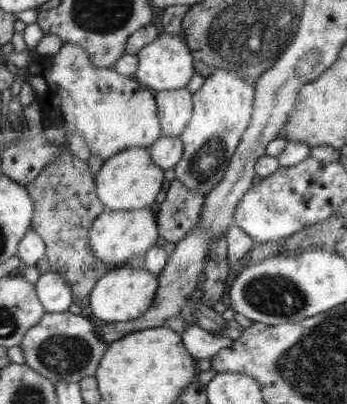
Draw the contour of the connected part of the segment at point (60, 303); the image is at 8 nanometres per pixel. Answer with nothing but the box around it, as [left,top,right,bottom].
[35,273,73,312]

